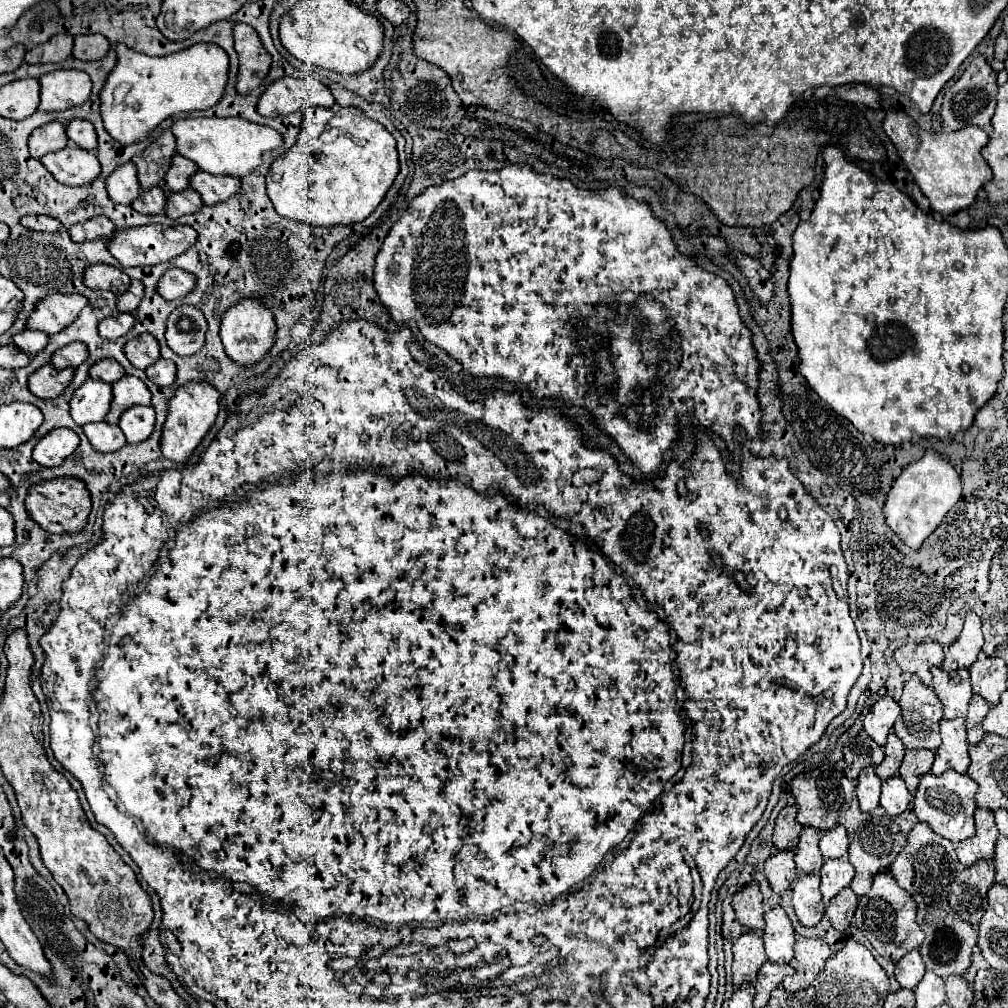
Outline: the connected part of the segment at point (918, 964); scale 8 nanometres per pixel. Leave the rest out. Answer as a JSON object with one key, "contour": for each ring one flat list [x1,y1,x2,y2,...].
{"contour":[[917,949,909,951,901,961,895,963,895,979,901,987,913,989,925,975,925,963]]}

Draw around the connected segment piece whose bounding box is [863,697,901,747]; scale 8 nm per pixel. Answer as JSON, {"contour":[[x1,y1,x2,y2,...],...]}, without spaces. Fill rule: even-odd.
{"contour":[[881,697,871,709,869,713,865,715,865,721,863,721,863,729,865,733,877,743,877,745,885,745,885,739,895,723,895,719,899,717,901,709,899,705,891,699,891,697]]}

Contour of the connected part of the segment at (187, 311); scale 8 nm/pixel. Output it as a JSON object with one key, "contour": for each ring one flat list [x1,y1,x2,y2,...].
{"contour":[[179,305,167,319,167,345,181,357,195,355,205,345,207,321,193,305]]}

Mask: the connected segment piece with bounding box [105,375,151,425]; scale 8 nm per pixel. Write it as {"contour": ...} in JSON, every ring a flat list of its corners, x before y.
{"contour":[[123,375,123,379,115,381,113,385,113,403,109,409,109,415,105,415,105,421,111,425,119,423,119,417,125,409,131,405,149,405,151,393,145,387,145,383,133,375]]}

